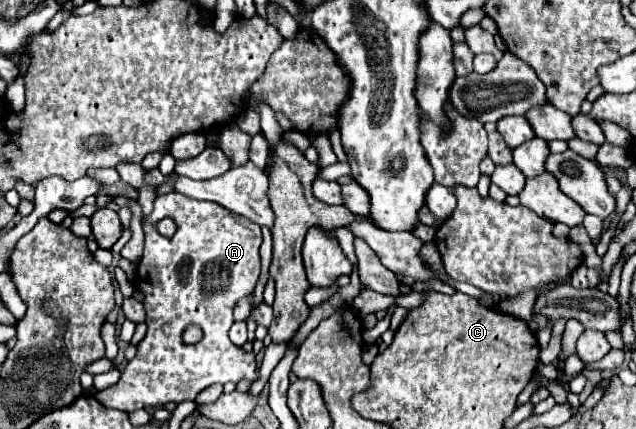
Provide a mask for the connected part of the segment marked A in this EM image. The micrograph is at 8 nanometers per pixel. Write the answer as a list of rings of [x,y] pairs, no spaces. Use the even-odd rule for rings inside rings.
[[[169,192],[165,196],[155,198],[153,212],[147,216],[145,224],[145,252],[137,266],[137,290],[145,294],[145,312],[147,312],[147,334],[137,346],[135,358],[125,366],[119,382],[103,392],[97,392],[95,398],[107,406],[123,412],[133,412],[147,406],[163,406],[167,402],[185,402],[195,400],[195,396],[211,384],[239,382],[241,378],[257,380],[257,364],[255,354],[245,354],[239,346],[231,344],[229,328],[233,320],[233,306],[239,298],[253,292],[259,280],[259,246],[261,246],[261,228],[239,216],[231,210],[223,208],[215,202],[201,202],[181,196],[177,192]],[[161,218],[171,218],[177,224],[177,232],[173,238],[165,238],[155,232],[153,224]],[[187,326],[199,326],[203,330],[203,338],[197,344],[185,344],[183,332]]]

